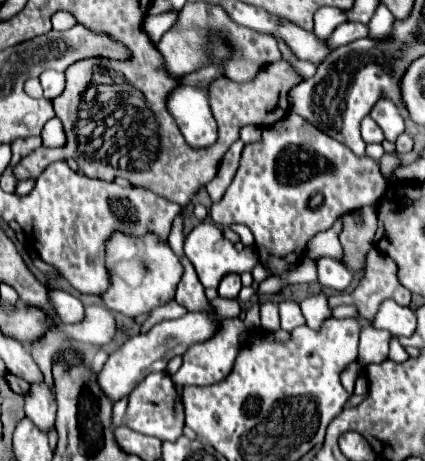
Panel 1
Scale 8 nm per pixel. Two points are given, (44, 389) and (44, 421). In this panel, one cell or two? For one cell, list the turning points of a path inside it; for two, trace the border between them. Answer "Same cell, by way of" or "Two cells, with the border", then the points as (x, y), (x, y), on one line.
Same cell, by way of (44, 405)

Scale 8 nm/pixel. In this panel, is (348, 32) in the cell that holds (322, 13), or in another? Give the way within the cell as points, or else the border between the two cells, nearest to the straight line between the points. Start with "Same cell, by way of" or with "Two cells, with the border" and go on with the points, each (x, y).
Two cells, with the border (327, 39), (329, 36), (332, 35), (332, 32), (334, 32), (334, 29), (337, 26), (339, 26), (340, 24), (344, 24), (344, 22), (348, 21)

